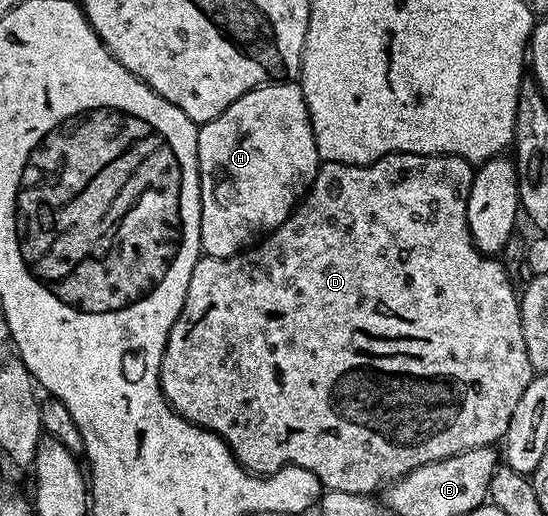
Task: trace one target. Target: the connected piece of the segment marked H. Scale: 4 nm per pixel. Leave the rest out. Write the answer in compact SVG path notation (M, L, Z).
M296 81L270 82L263 86L256 86L248 90L239 100L235 100L215 120L200 123L197 131L197 171L201 173L201 249L210 258L230 258L232 254L239 254L242 250L254 245L258 240L270 235L292 216L302 198L309 192L315 176L319 159L315 148L315 136L311 128L311 120L307 112L305 97L300 85Z

